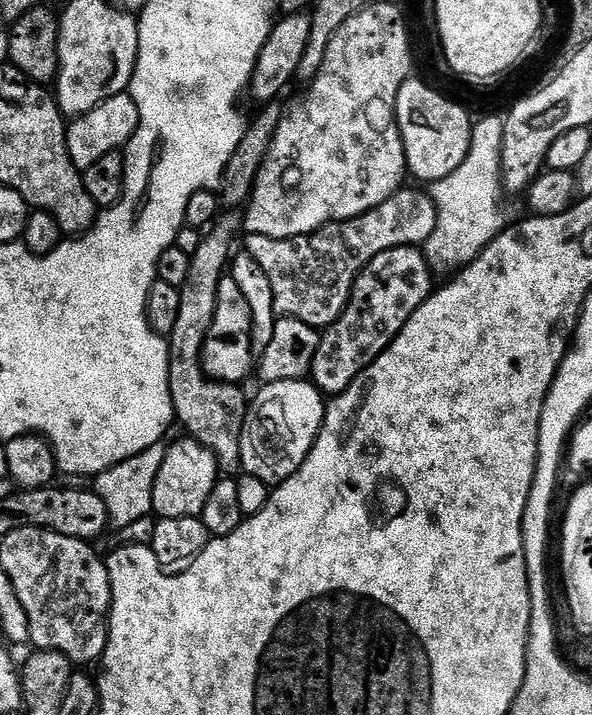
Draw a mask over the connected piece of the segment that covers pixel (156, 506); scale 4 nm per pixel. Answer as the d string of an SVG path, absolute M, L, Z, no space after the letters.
M183 439L177 444L167 445L168 453L166 458L162 458L162 470L158 470L158 479L154 481L152 510L161 520L203 517L206 498L210 498L210 490L214 490L218 479L216 459L212 452L197 440Z

